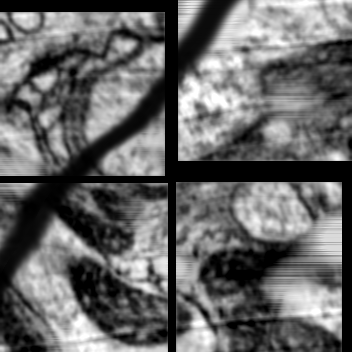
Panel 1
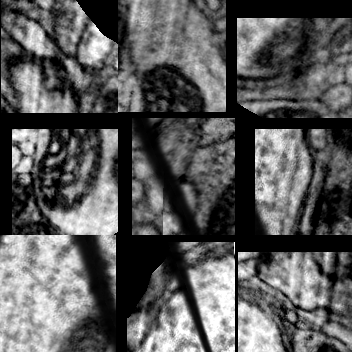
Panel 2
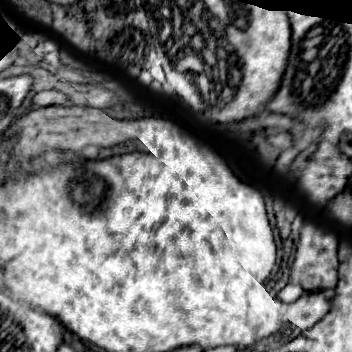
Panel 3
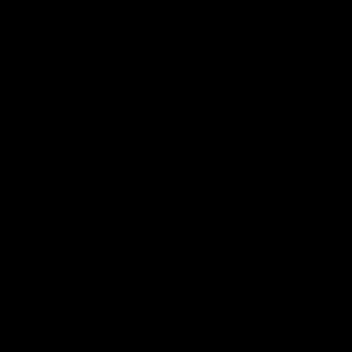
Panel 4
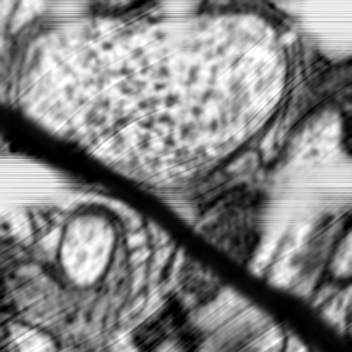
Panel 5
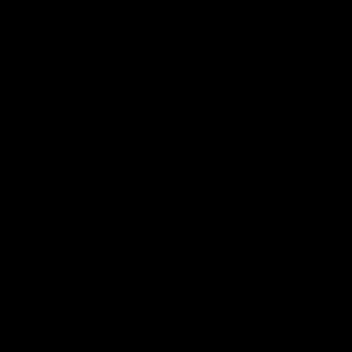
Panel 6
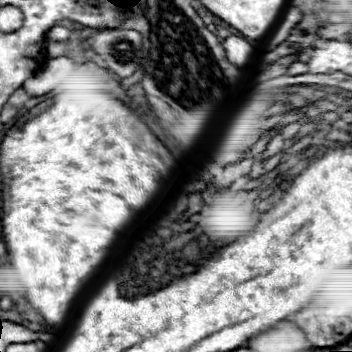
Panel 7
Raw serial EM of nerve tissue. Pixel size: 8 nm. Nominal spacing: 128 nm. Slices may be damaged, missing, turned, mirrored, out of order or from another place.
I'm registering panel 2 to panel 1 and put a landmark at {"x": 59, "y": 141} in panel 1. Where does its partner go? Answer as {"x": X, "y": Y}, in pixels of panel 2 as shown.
{"x": 276, "y": 308}

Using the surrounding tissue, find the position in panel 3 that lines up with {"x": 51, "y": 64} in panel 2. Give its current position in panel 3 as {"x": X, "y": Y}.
{"x": 329, "y": 201}

